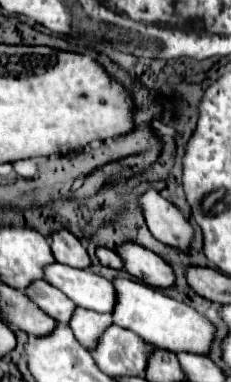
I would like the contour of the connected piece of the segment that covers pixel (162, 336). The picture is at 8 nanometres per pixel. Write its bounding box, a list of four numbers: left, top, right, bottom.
[112,277,214,355]

